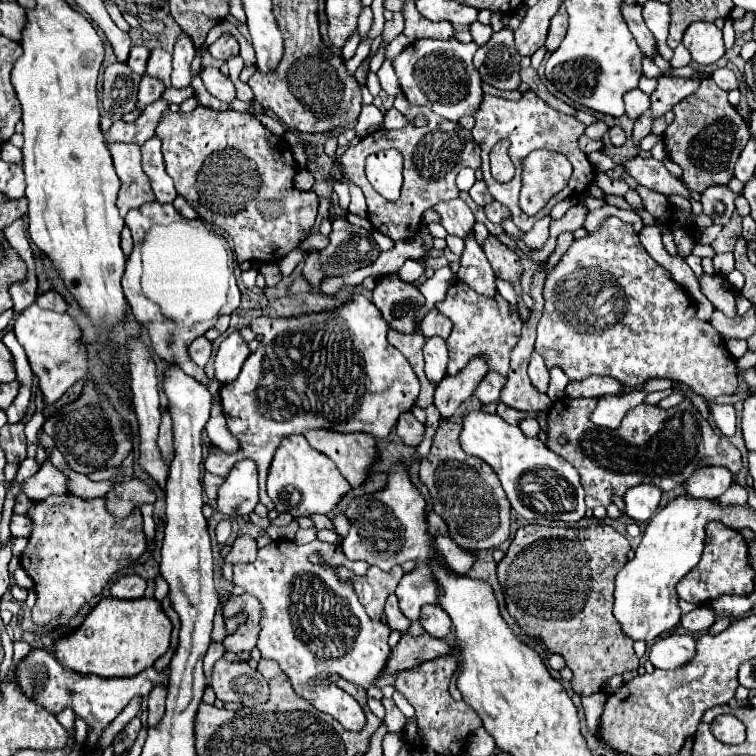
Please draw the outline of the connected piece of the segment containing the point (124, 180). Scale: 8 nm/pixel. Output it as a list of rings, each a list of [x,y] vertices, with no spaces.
[[[112,143],[108,145],[116,173],[120,177],[120,193],[118,193],[118,211],[122,217],[130,209],[136,209],[148,201],[154,201],[152,187],[148,175],[144,175],[140,165],[140,147],[136,145],[124,145],[124,143]]]

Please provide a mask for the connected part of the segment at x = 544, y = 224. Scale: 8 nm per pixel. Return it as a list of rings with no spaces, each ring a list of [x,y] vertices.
[[[550,215],[538,219],[534,227],[522,237],[522,241],[526,241],[526,245],[530,245],[532,249],[540,249],[548,239],[548,227],[550,227]]]

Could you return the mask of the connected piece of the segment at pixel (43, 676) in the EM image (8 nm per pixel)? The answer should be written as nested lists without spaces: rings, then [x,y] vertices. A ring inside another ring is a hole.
[[[34,649],[18,667],[16,667],[16,679],[22,687],[22,691],[28,697],[34,697],[40,705],[44,705],[48,711],[52,713],[60,713],[64,707],[74,709],[76,715],[80,715],[90,727],[94,727],[94,731],[88,737],[88,745],[92,745],[100,731],[120,715],[120,711],[130,703],[130,699],[134,697],[146,697],[148,691],[152,691],[152,687],[156,683],[160,683],[164,689],[168,687],[168,669],[164,669],[162,673],[156,671],[154,667],[144,669],[142,673],[134,675],[134,677],[96,677],[96,675],[80,675],[76,671],[64,669],[62,663],[50,655],[48,651],[42,649]]]

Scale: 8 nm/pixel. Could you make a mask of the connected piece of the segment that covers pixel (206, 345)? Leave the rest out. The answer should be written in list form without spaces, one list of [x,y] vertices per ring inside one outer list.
[[[198,337],[188,345],[188,355],[198,367],[206,365],[206,361],[210,359],[210,351],[212,351],[212,345],[206,337]]]

